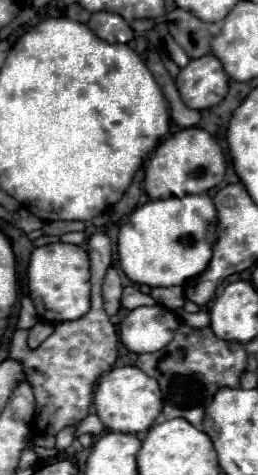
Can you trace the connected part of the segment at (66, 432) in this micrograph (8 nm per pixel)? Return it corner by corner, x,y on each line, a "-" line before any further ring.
69,427
69,429
63,429
61,433
57,433
57,437
55,437
57,451
65,451
73,443
73,439
75,439
73,433
75,433
75,427

